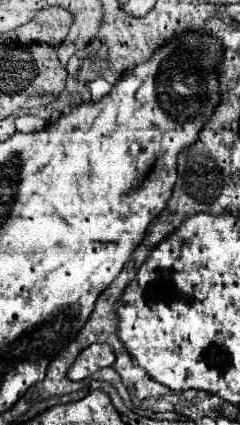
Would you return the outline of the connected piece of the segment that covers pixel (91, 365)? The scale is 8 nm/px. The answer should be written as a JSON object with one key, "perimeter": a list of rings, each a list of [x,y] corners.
{"perimeter":[[[93,344],[77,356],[77,360],[69,368],[67,376],[69,376],[69,380],[79,382],[79,380],[89,378],[91,374],[95,374],[101,368],[113,366],[113,362],[115,362],[115,352],[109,344]]]}

